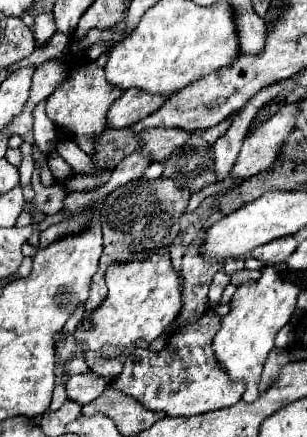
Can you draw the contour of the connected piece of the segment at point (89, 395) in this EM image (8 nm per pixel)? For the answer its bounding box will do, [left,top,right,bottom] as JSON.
[67,372,109,406]

